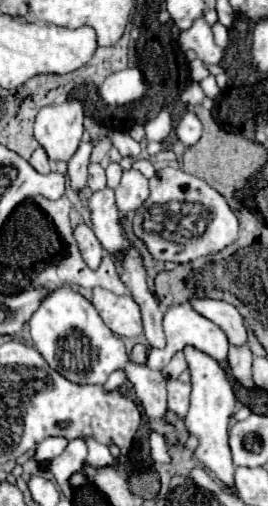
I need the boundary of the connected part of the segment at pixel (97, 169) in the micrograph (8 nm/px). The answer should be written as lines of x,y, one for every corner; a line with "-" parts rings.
90,164
88,166
88,188
92,192
106,188
106,174
104,174
104,168
100,164

